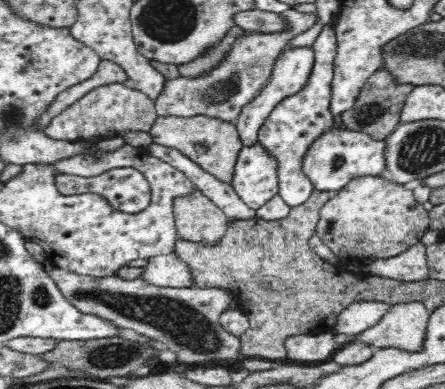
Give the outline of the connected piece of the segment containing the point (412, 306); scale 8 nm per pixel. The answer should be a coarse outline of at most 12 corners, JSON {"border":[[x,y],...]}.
{"border":[[391,305],[353,342],[407,353],[425,349],[428,309]]}

